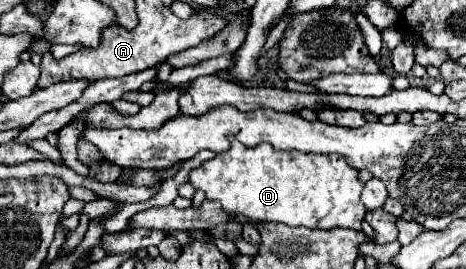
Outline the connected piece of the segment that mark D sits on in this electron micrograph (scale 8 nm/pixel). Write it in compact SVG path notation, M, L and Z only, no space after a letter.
M232 142L232 148L216 154L212 160L206 160L202 166L190 170L188 184L206 194L206 200L216 200L222 204L224 212L244 216L252 222L282 222L286 226L306 226L330 230L334 226L360 230L360 222L366 214L366 208L360 202L362 182L358 180L358 170L346 166L346 160L338 154L304 154L298 150L282 152L274 150L270 144L262 142L254 148Z

